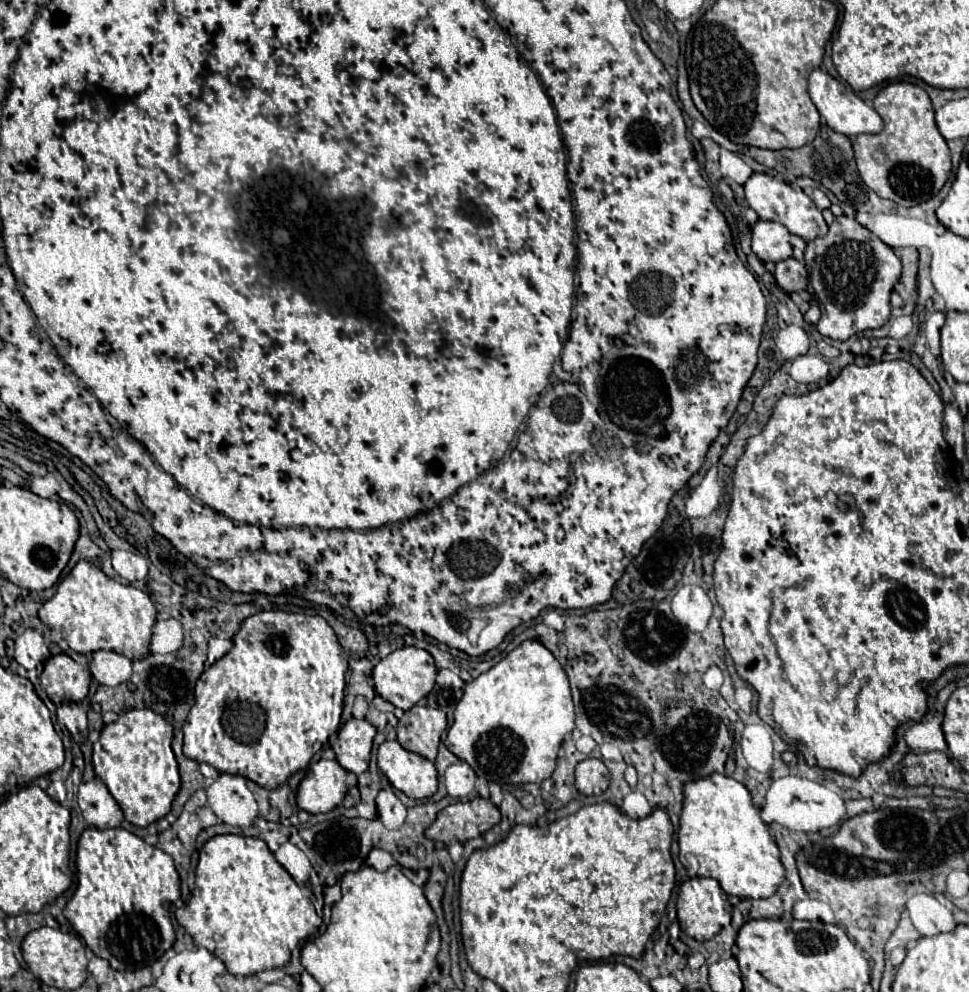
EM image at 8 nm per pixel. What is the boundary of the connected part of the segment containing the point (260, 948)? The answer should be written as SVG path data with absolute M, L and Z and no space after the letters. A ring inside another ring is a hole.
M220 834L204 844L196 866L196 888L192 900L184 910L176 910L176 920L186 928L196 946L216 954L234 976L250 976L260 970L286 966L292 950L302 940L314 936L322 924L322 918L316 914L312 903L310 889L292 880L292 876L274 858L266 842L236 834Z

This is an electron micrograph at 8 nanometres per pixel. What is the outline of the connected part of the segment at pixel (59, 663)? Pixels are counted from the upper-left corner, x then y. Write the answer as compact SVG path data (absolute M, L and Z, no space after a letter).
M58 654L45 662L40 686L43 693L39 697L51 714L55 715L62 703L82 702L86 698L90 672L86 666L74 662L70 656Z

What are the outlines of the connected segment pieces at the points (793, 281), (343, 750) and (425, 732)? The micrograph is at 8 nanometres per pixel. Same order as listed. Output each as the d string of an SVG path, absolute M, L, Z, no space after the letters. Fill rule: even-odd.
M786 258L782 262L776 264L776 272L774 272L774 278L778 282L778 286L784 290L784 292L800 292L800 290L806 290L808 286L808 272L806 272L806 266L794 258Z
M348 720L338 734L338 742L334 744L336 760L346 772L362 774L370 764L372 740L376 736L376 728L368 720Z
M414 706L404 712L398 722L398 742L428 760L436 760L440 736L447 729L447 719L444 711L428 706Z

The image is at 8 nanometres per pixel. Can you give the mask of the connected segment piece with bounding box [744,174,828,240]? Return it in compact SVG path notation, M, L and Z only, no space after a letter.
M752 174L752 178L744 184L748 206L760 216L760 220L774 220L784 224L792 234L802 236L806 240L814 240L828 232L828 224L822 218L822 212L816 208L812 198L808 198L800 188L792 188L784 180L766 174Z

